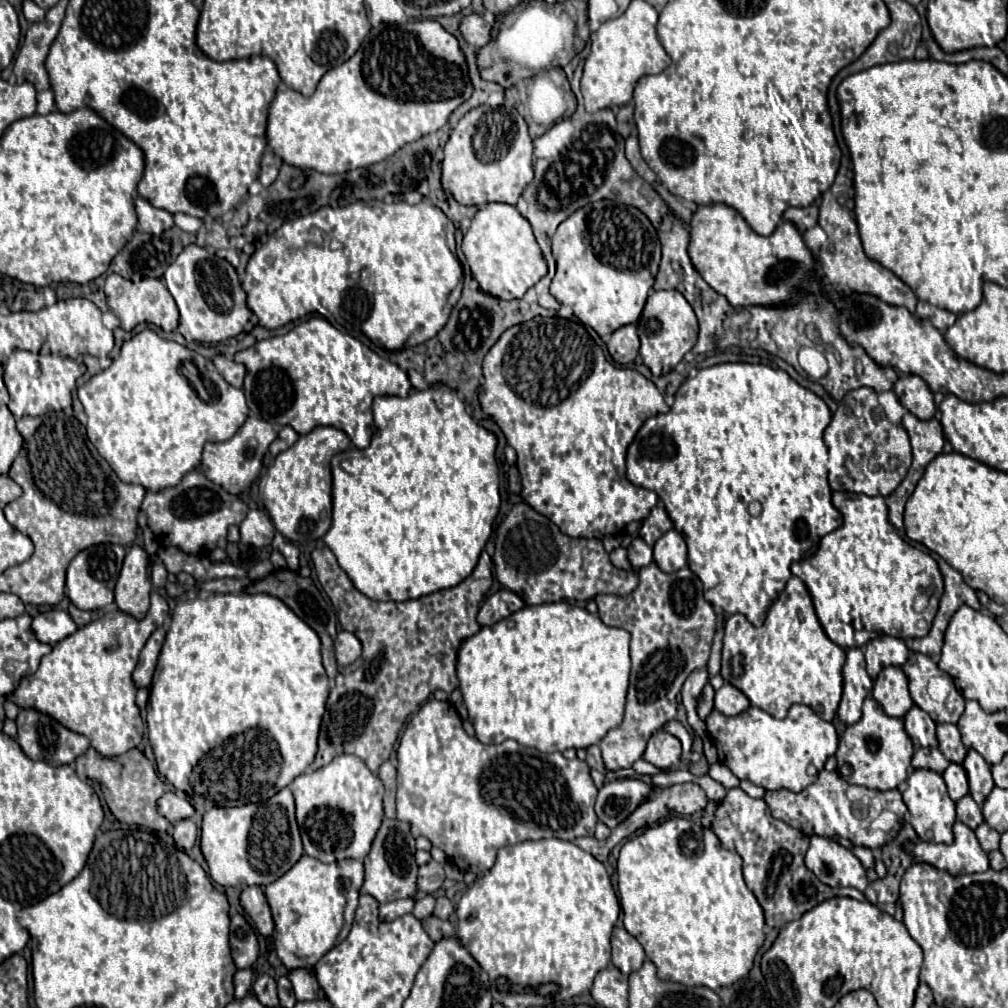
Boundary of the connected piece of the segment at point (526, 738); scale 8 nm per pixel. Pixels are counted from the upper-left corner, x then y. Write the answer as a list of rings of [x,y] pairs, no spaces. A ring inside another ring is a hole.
[[[567,602],[525,606],[495,626],[481,628],[459,648],[457,678],[469,720],[483,744],[517,740],[541,752],[563,752],[567,748],[589,748],[621,724],[629,686],[629,632],[611,628],[599,616]]]

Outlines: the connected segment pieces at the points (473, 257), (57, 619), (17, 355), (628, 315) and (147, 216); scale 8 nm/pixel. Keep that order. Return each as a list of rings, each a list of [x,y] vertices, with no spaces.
[[[487,204],[479,210],[463,238],[463,254],[483,292],[501,300],[523,298],[547,274],[547,260],[529,228],[529,222],[511,204]]]
[[[55,608],[33,616],[33,622],[31,622],[31,632],[35,640],[51,646],[63,640],[65,636],[73,634],[75,630],[77,626],[73,624],[71,616],[65,610],[55,610]]]
[[[15,350],[5,364],[5,384],[11,396],[9,410],[15,418],[23,416],[43,416],[49,410],[71,408],[71,392],[77,378],[85,372],[85,364],[53,356],[53,354],[33,354],[25,350]]]
[[[599,200],[599,202],[587,204],[559,224],[551,246],[557,262],[557,272],[551,282],[551,294],[561,304],[571,306],[573,314],[583,324],[591,326],[601,338],[607,338],[617,328],[639,320],[661,262],[659,236],[653,224],[649,222],[649,218],[641,210],[621,202],[611,202],[611,200]]]
[[[135,196],[135,210],[137,210],[137,216],[139,216],[137,230],[149,232],[149,234],[153,234],[153,236],[161,236],[165,230],[169,230],[169,228],[175,226],[173,216],[171,216],[169,212],[151,206],[151,204],[149,204],[145,198],[141,198],[141,196]]]

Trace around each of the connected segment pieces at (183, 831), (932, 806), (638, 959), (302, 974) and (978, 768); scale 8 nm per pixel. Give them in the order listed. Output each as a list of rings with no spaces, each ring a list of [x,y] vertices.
[[[179,820],[175,824],[175,832],[173,832],[173,838],[175,838],[175,844],[177,848],[181,850],[191,850],[197,842],[197,826],[193,820]]]
[[[911,770],[907,784],[903,788],[903,802],[907,804],[907,810],[909,810],[907,820],[915,828],[919,838],[923,838],[927,830],[931,830],[933,842],[941,842],[941,844],[953,842],[953,824],[957,822],[955,802],[949,798],[947,786],[941,774],[931,772],[931,770]]]
[[[621,926],[613,928],[611,946],[613,946],[613,964],[625,976],[629,976],[637,968],[641,968],[641,964],[645,960],[645,950],[625,928],[621,928]]]
[[[293,968],[287,972],[291,984],[293,984],[293,992],[295,998],[299,1002],[303,1000],[315,1000],[315,998],[325,998],[325,992],[321,990],[321,986],[317,984],[317,978],[311,970],[305,968]]]
[[[969,750],[967,758],[963,760],[963,768],[965,768],[967,778],[969,778],[971,798],[977,804],[983,804],[985,798],[995,788],[995,782],[993,782],[993,776],[991,776],[991,766],[985,762],[985,758],[979,752]]]

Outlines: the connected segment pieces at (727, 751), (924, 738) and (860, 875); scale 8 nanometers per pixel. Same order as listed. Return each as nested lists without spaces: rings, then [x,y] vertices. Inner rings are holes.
[[[805,704],[791,706],[785,720],[777,720],[757,706],[737,716],[723,716],[713,710],[707,718],[709,736],[719,752],[719,760],[739,778],[749,780],[765,790],[801,792],[817,780],[827,758],[837,752],[837,732],[827,720],[821,720],[813,708]]]
[[[913,706],[905,714],[903,724],[905,724],[905,730],[907,730],[909,738],[913,740],[913,744],[917,748],[937,748],[937,736],[935,736],[937,724],[931,720],[931,716],[927,712]]]
[[[813,836],[811,846],[805,854],[805,866],[827,886],[853,886],[865,890],[869,880],[859,858],[851,850],[823,836]]]

